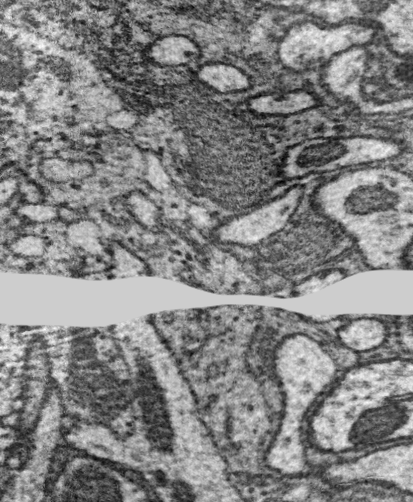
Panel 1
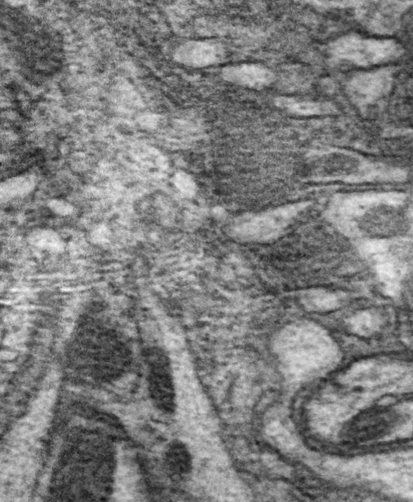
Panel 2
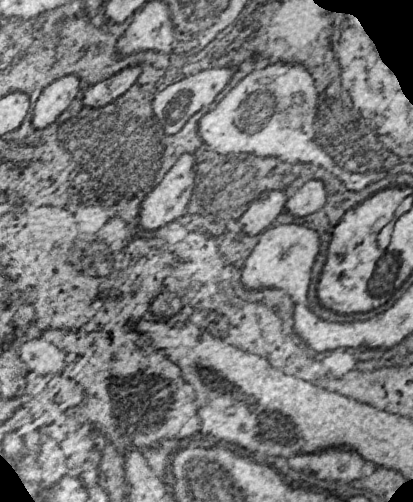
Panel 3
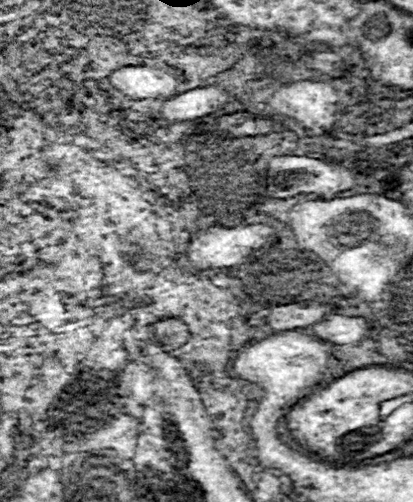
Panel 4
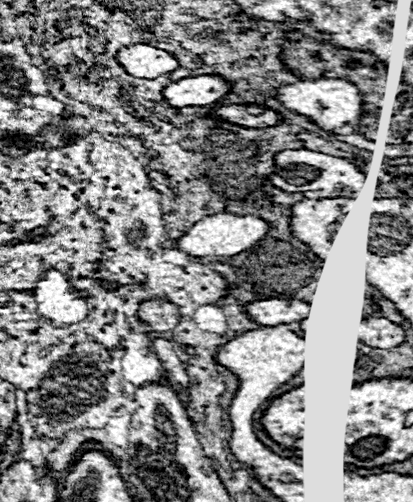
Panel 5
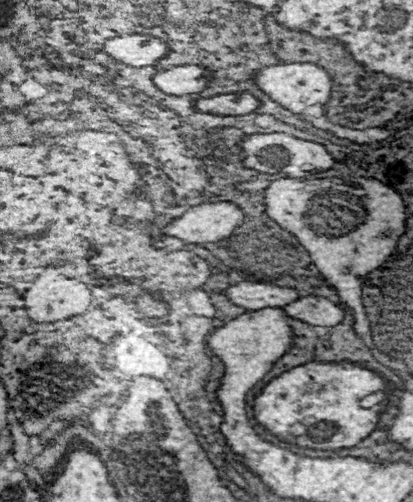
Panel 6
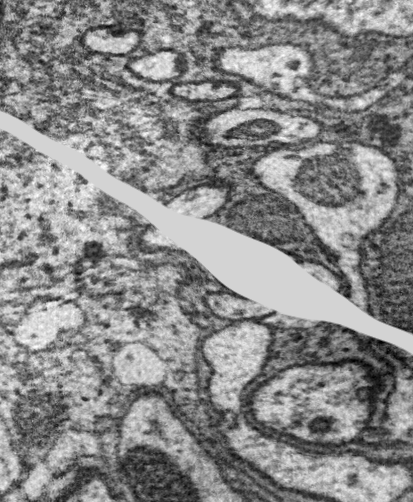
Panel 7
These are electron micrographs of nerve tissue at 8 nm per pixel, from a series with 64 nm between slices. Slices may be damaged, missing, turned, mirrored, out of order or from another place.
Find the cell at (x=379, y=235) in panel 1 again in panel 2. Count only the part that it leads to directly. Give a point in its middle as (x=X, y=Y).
(x=391, y=260)

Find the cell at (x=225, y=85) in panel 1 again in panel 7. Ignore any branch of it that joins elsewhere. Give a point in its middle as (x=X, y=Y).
(x=165, y=66)

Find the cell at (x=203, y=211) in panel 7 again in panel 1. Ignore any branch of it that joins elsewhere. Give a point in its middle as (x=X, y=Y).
(x=269, y=219)

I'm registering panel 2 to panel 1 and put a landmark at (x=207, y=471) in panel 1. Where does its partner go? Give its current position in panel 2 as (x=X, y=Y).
(x=205, y=432)

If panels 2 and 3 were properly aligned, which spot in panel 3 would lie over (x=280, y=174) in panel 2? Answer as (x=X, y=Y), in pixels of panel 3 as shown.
(x=154, y=141)

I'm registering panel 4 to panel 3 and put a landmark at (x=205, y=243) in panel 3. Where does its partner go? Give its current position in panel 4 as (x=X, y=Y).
(x=241, y=305)

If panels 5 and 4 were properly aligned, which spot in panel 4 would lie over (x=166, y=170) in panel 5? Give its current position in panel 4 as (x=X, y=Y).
(x=158, y=189)

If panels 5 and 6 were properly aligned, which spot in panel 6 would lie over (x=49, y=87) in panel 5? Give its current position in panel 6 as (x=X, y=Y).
(x=40, y=74)

